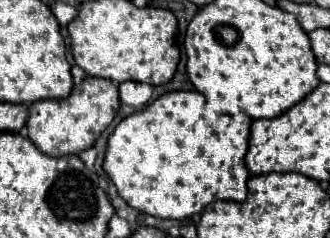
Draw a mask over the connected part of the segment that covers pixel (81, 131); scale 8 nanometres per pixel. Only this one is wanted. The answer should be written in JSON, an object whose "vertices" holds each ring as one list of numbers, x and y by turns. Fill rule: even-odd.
{"vertices":[[86,77,80,85,76,85,66,99,46,99,30,105,30,117,26,121,28,137,32,143,50,157,62,155,78,155,90,149,100,133,114,121,120,109,120,93,118,85,108,79]]}

